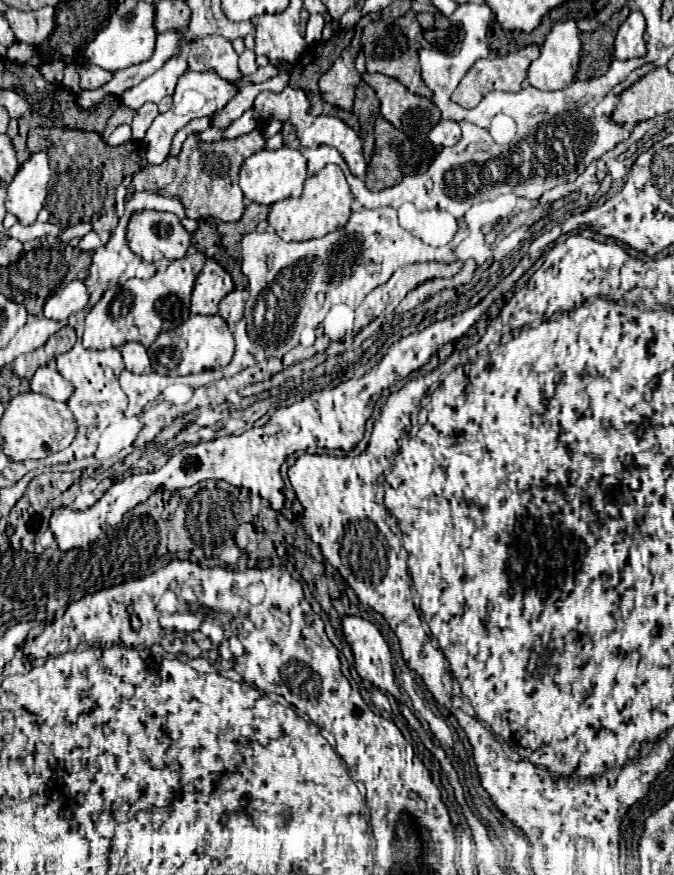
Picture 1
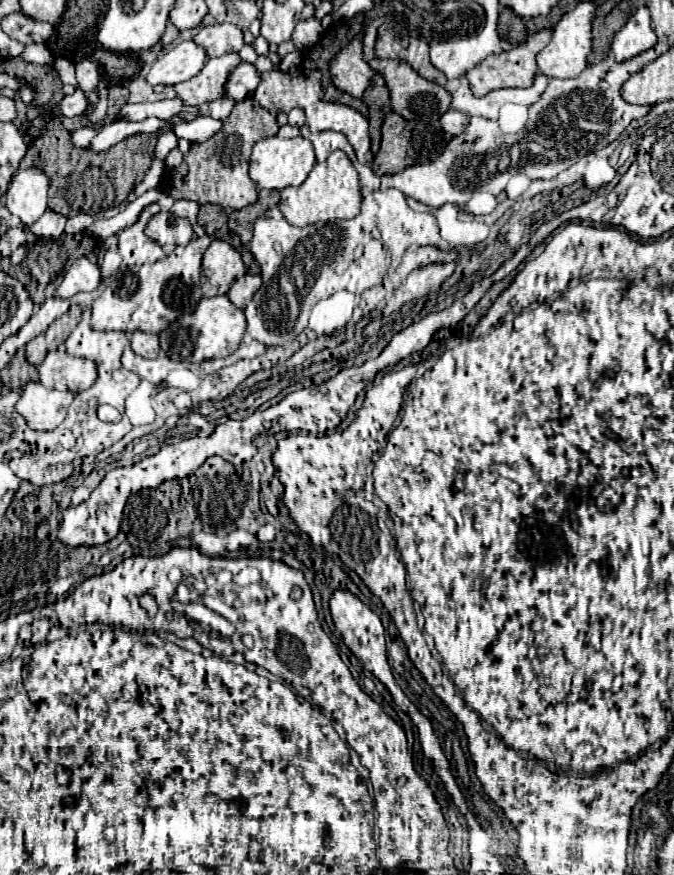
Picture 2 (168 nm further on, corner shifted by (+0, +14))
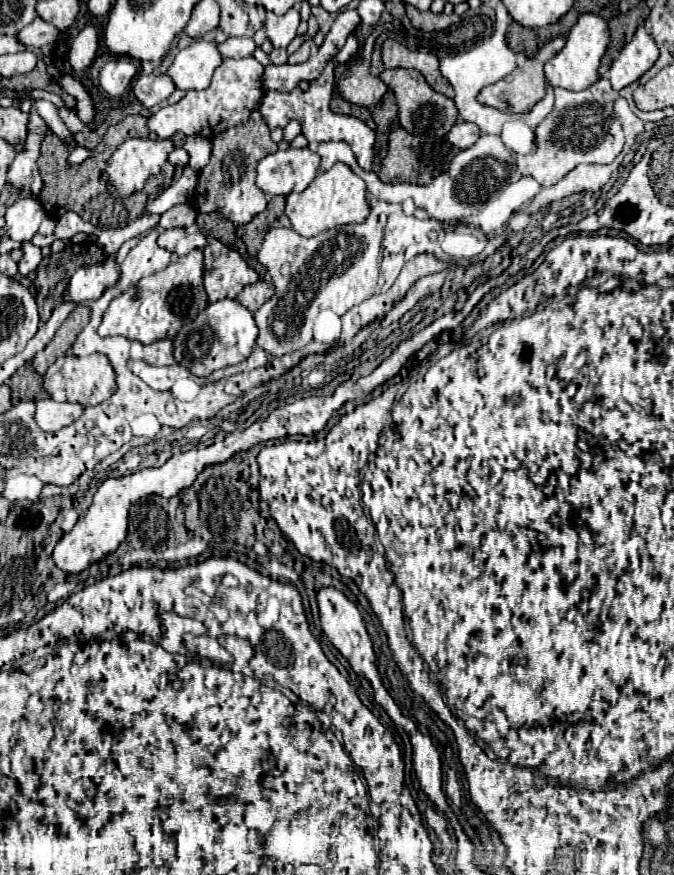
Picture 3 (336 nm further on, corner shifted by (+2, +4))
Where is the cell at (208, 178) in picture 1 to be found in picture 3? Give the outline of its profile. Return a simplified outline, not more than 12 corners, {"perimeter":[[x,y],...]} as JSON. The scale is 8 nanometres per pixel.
{"perimeter":[[251,112],[213,138],[197,212],[247,224],[265,210],[255,166],[277,152]]}

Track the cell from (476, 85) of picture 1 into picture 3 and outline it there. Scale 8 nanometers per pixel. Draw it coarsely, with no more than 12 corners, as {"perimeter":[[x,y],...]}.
{"perimeter":[[549,40],[533,60],[485,86],[477,100],[527,112],[545,96],[543,64],[563,48]]}

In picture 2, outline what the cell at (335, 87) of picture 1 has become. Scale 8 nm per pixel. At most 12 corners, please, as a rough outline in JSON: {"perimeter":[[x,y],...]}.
{"perimeter":[[363,32],[331,60],[333,84],[361,98],[375,72]]}

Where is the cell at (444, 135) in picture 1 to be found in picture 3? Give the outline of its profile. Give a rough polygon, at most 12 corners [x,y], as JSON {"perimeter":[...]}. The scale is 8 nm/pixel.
{"perimeter":[[457,122],[447,140],[457,148],[469,148],[481,136],[475,124]]}

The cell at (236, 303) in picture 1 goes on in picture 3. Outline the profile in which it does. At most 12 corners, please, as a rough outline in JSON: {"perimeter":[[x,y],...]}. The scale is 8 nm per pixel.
{"perimeter":[[267,282],[243,288],[235,298],[249,312],[257,312],[273,296]]}

